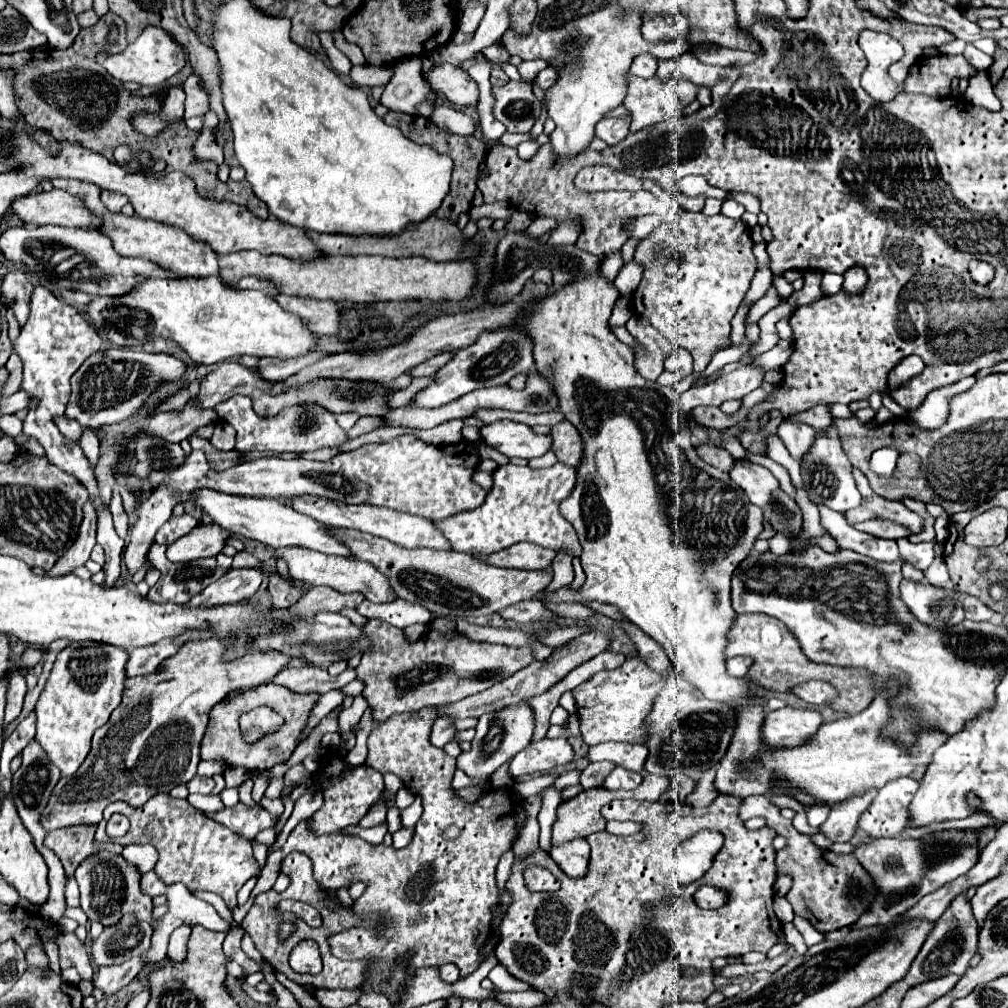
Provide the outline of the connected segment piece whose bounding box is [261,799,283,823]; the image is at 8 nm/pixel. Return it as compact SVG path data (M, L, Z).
M261 799L261 807L263 807L265 811L269 811L271 815L275 815L275 817L277 817L277 823L279 823L279 819L281 819L281 815L283 815L283 803L281 803L281 799L275 799L275 801Z

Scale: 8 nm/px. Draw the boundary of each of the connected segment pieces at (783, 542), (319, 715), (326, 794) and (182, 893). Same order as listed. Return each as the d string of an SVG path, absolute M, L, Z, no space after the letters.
M779 531L773 539L769 539L769 549L773 551L773 553L785 553L785 551L789 551L789 539L791 539L791 535L789 533L785 533L785 531Z
M335 689L335 691L329 691L329 693L321 695L319 701L317 701L317 707L315 707L315 711L313 711L313 719L309 719L309 729L305 729L305 735L303 735L303 737L307 737L307 733L311 733L311 729L313 729L333 707L341 705L341 703L343 703L343 697L345 697L345 695L343 695L341 689Z
M325 753L321 757L315 779L319 785L323 785L323 807L307 819L309 831L315 835L337 833L347 825L357 825L383 791L383 775L379 771L373 771L367 765L351 767L339 753Z
M173 883L165 891L167 897L167 913L157 919L153 927L151 949L141 958L149 963L161 962L167 957L168 941L173 929L181 925L203 925L207 929L229 931L231 925L205 901L191 895L183 883Z

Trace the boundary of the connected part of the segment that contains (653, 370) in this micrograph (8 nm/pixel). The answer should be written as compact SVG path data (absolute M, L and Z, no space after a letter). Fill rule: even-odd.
M631 317L627 321L627 331L643 345L645 353L635 355L635 367L637 373L641 373L645 379L655 381L663 373L663 361L669 351L675 349L675 345L665 339L655 327L649 325L649 321L641 317Z

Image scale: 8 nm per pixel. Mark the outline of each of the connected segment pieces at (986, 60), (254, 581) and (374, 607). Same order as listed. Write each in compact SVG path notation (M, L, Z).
M967 45L965 51L963 51L963 57L977 69L977 71L983 71L983 69L989 69L993 65L993 57L985 55L983 51L975 49L973 45Z
M229 569L223 577L207 585L199 595L189 599L185 607L217 607L239 603L253 597L261 585L263 573L259 569Z
M395 599L393 603L371 603L363 601L357 611L367 617L367 619L381 619L387 621L389 625L395 625L399 629L409 627L409 625L429 625L433 619L433 613L421 605L413 605L401 599Z

